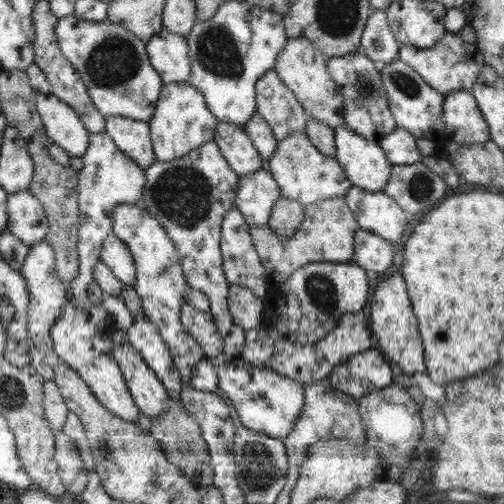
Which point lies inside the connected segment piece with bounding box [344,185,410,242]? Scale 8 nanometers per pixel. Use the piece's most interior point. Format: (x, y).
(376, 212)

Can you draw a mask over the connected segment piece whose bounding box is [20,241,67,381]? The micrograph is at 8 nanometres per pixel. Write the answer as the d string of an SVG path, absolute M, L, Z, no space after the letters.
M45 241L30 247L20 272L24 279L26 279L30 296L28 340L30 343L29 355L31 356L32 366L43 381L50 381L54 377L54 367L60 362L53 349L50 327L56 324L58 317L62 315L62 309L64 309L64 303L67 300L67 285L57 275L55 253L50 244L47 244Z

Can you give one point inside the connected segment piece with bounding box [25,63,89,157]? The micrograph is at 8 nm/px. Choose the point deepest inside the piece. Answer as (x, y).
(61, 123)

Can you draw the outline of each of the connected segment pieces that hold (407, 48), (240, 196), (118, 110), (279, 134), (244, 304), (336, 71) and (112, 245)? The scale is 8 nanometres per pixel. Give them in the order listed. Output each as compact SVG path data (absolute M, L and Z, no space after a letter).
M447 32L443 40L432 48L417 48L412 45L401 45L398 57L402 62L411 66L434 89L443 95L450 94L454 90L470 91L474 82L478 80L478 74L486 67L486 59L482 51L478 50L476 43L468 43L462 40L456 33Z
M264 169L239 177L234 205L250 226L268 224L272 208L281 197L278 183Z
M74 15L59 18L55 31L62 54L78 72L80 79L86 85L90 99L102 115L105 117L122 115L146 123L152 119L163 82L150 63L148 51L146 51L146 40L137 38L126 27L114 24L108 19L89 21L78 19Z
M270 69L256 82L255 91L256 113L272 127L278 142L292 133L304 132L311 116L306 114L294 92L282 82L276 69Z
M236 284L229 286L228 308L234 324L245 331L258 327L262 322L264 314L262 298L252 293L246 286Z
M354 53L344 56L329 57L327 70L332 80L339 87L343 96L344 120L347 127L357 132L358 136L378 142L383 136L394 131L396 121L390 111L390 99L382 88L380 66L364 54Z
M114 234L106 236L99 258L123 286L132 289L136 281L136 266L133 255L122 240Z

